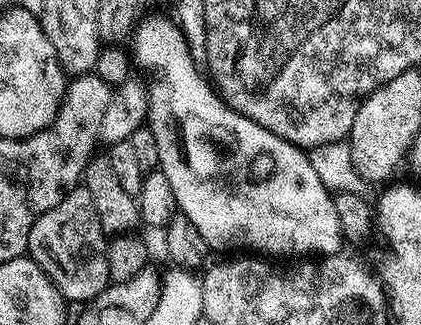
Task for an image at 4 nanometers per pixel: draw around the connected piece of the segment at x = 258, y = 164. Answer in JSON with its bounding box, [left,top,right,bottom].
[133,17,340,256]

